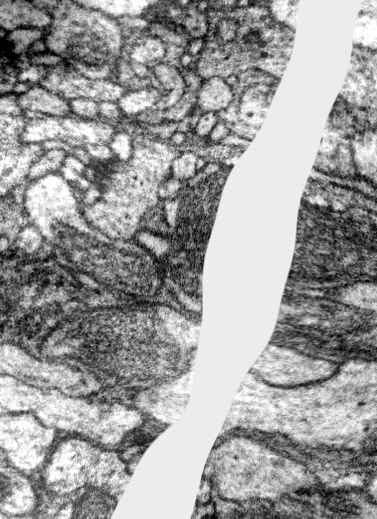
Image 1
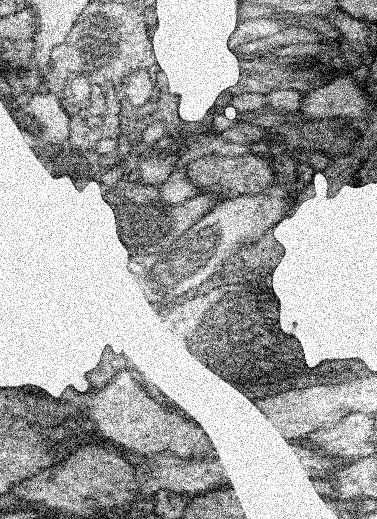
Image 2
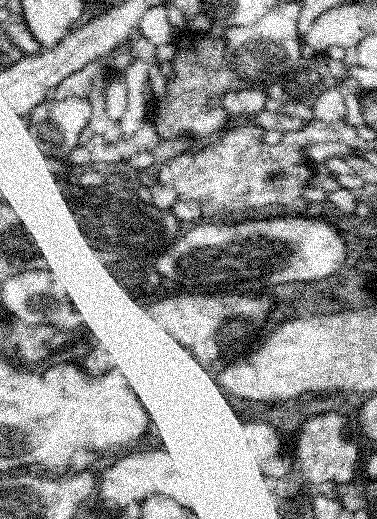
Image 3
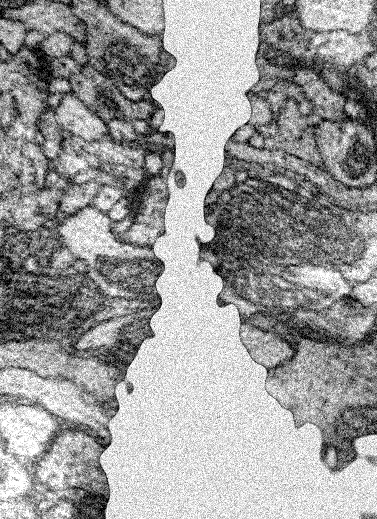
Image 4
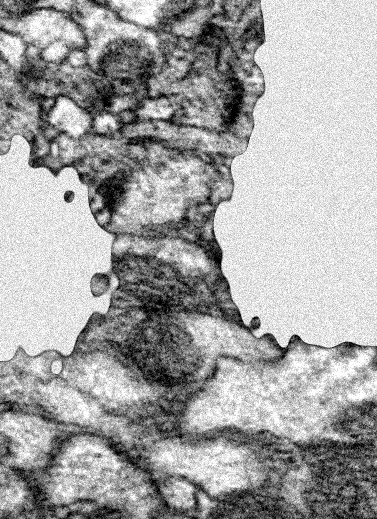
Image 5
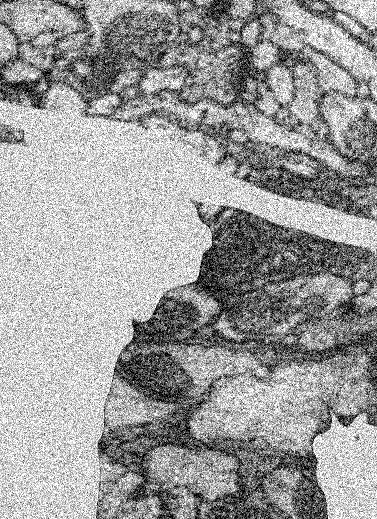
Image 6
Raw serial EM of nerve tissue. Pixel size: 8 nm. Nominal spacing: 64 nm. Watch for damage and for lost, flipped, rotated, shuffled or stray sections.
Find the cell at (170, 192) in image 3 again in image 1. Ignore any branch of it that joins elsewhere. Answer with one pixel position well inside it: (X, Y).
(186, 167)

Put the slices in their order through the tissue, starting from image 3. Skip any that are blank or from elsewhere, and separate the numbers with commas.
3, 6, 5, 4, 1, 2

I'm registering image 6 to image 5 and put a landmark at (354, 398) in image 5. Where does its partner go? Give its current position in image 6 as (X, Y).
(346, 414)

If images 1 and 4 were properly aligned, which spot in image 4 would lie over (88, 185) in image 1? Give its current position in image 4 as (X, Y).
(124, 211)

